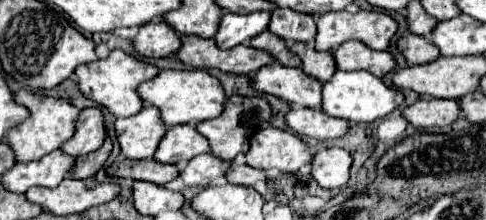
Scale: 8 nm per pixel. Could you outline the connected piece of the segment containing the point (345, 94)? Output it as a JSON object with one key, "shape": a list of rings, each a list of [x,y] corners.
{"shape":[[[337,70],[329,82],[323,84],[323,102],[321,110],[329,116],[343,118],[349,122],[373,122],[391,114],[399,104],[403,104],[403,94],[395,88],[387,88],[381,78],[359,70],[359,72],[341,72]]]}

